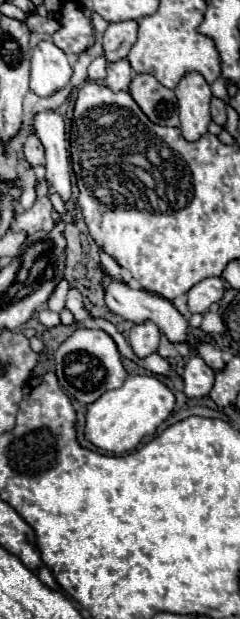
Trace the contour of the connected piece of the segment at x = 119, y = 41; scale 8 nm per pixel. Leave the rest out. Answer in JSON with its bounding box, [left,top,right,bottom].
[103,20,137,62]

